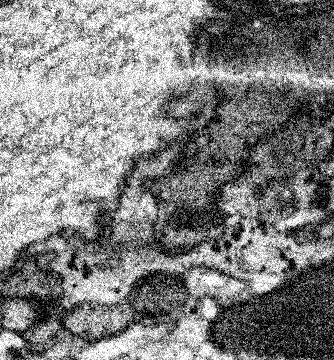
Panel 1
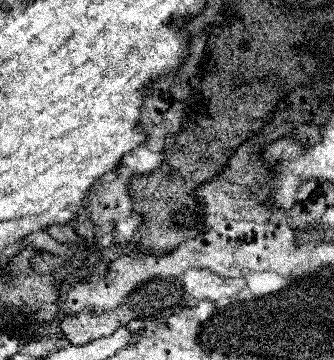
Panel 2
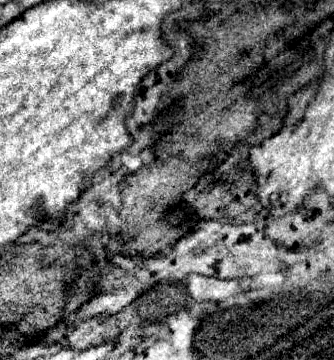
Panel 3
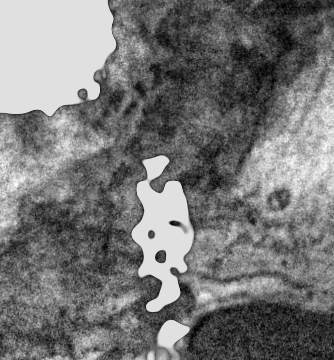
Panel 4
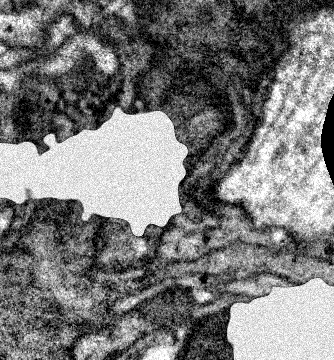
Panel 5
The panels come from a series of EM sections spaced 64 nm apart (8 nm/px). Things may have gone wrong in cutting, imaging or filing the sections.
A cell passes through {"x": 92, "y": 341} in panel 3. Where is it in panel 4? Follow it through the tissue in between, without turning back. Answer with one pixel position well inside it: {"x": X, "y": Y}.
{"x": 109, "y": 337}

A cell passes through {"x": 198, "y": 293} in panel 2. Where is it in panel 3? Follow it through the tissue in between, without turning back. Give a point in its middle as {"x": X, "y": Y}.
{"x": 203, "y": 289}

